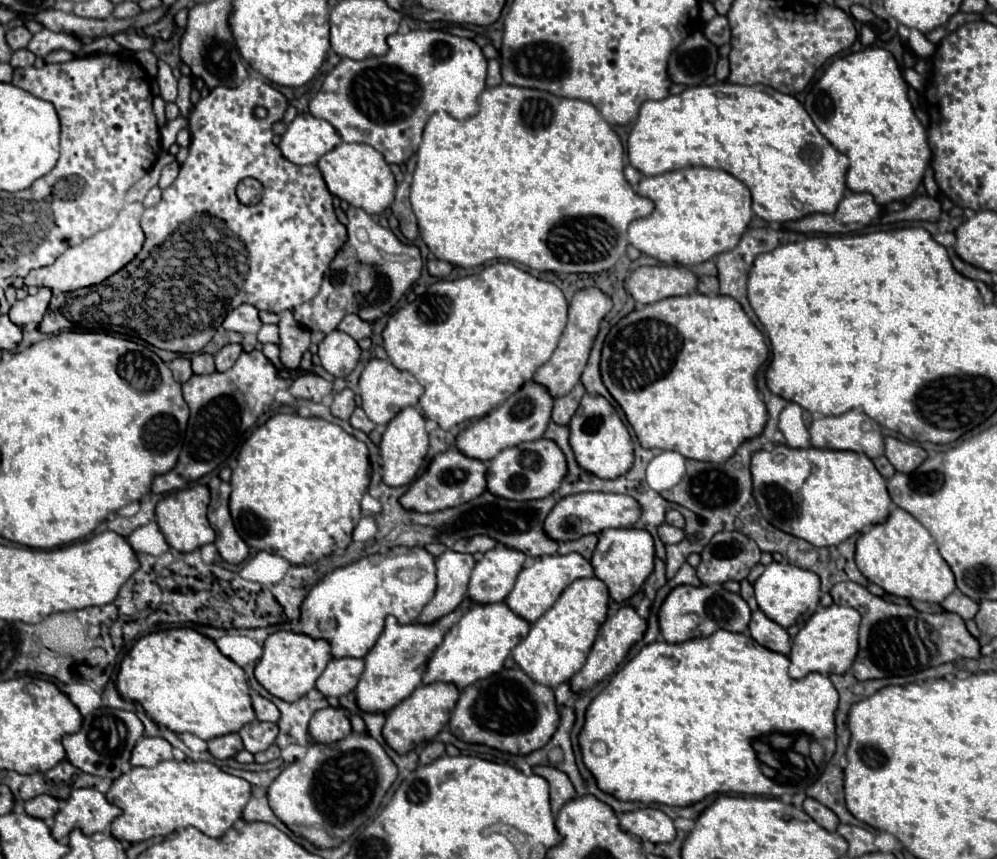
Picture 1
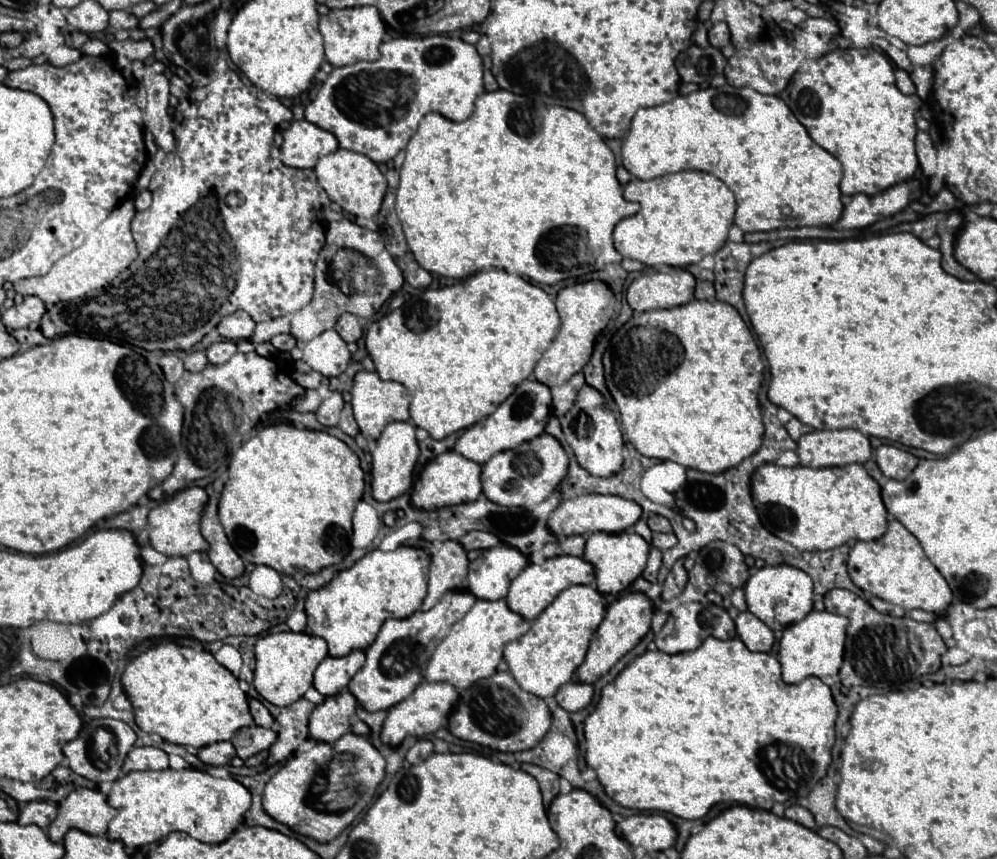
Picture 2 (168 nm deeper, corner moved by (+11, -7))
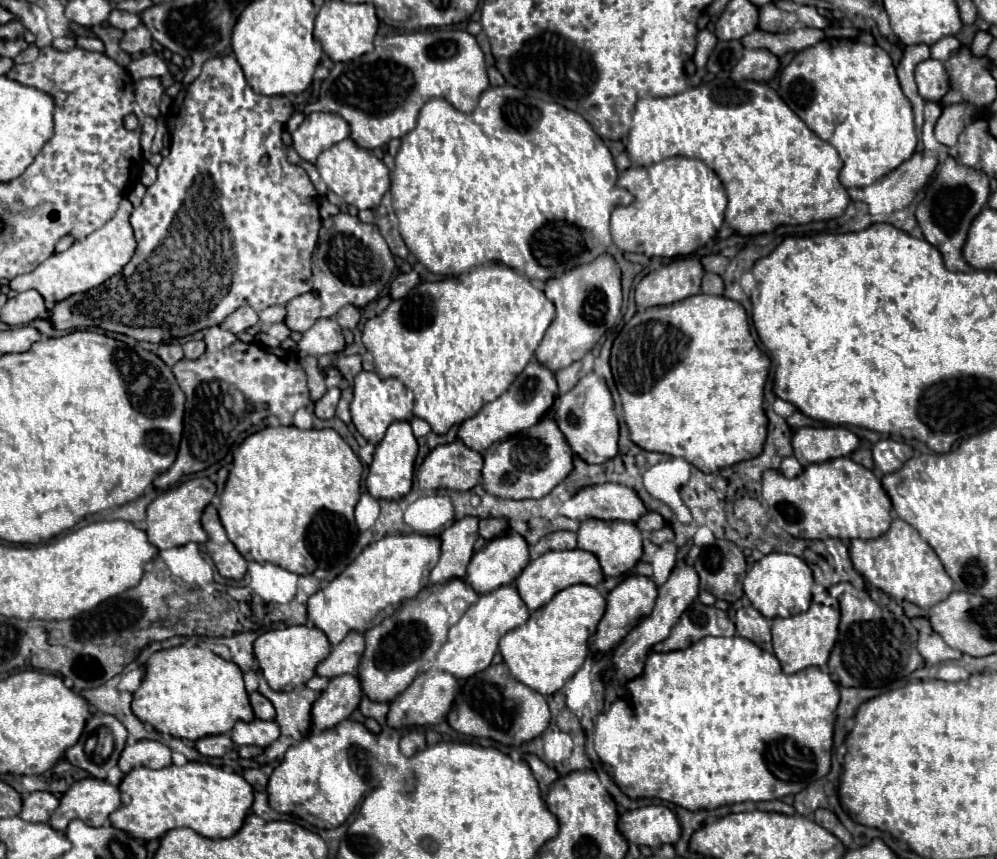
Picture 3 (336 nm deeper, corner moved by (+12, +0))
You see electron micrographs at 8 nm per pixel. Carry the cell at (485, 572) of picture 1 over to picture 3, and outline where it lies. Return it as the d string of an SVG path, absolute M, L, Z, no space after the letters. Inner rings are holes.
M506 534L490 540L472 556L464 580L468 580L478 594L492 592L492 588L500 588L500 584L512 584L528 562L528 542L524 536Z

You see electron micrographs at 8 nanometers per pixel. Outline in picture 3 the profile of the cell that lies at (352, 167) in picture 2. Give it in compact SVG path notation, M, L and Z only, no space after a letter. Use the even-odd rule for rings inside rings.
M346 138L328 150L324 150L318 156L316 168L326 182L326 186L336 192L346 204L356 206L358 210L368 210L376 208L384 196L384 192L390 188L390 170L386 164L374 156L372 150L360 148L352 138Z

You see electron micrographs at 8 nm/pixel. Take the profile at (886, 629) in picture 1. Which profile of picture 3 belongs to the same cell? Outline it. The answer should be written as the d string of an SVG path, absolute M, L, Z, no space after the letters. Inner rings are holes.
M850 582L834 584L828 592L840 602L838 640L828 660L828 672L836 676L840 686L892 690L900 680L908 678L916 668L924 666L924 660L920 660L920 654L916 652L918 630L904 614L896 616L888 608L874 604L866 590L854 588Z

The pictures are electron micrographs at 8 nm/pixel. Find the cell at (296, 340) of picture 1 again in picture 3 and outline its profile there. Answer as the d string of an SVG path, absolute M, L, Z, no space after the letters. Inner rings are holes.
M276 322L276 324L270 324L266 328L266 332L278 340L286 340L290 336L290 328L284 324L284 322Z

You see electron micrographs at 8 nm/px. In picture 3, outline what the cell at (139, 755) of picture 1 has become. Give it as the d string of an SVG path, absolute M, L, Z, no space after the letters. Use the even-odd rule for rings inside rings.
M138 740L132 746L126 746L118 766L124 774L128 774L132 768L146 766L152 770L160 770L172 764L172 750L156 740Z

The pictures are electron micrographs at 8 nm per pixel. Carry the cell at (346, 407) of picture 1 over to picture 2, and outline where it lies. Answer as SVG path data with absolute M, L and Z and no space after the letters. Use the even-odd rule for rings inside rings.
M333 393L331 397L327 397L327 399L321 401L321 405L317 409L317 421L321 425L333 427L339 421L341 409L343 409L343 397L341 397L341 393Z

